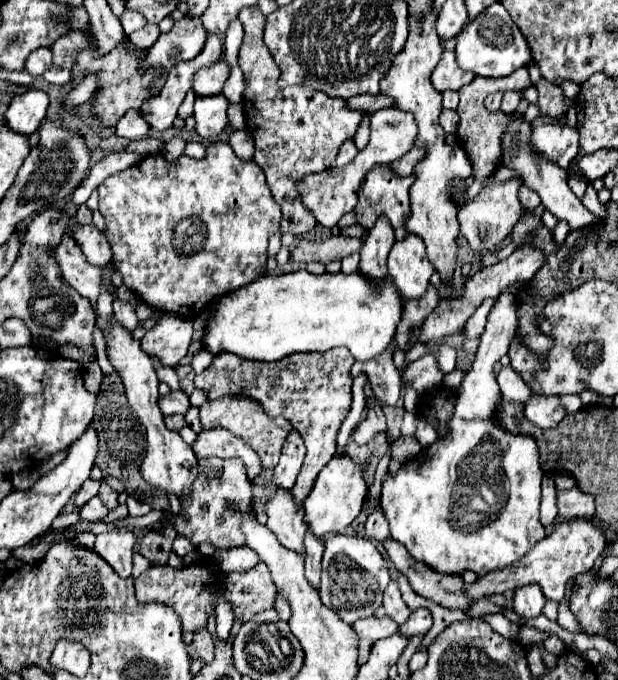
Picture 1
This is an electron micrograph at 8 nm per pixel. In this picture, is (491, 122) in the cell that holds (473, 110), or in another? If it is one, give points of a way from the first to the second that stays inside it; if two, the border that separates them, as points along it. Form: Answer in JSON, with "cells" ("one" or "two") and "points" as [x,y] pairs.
{"cells":"one","points":[[484,114]]}

